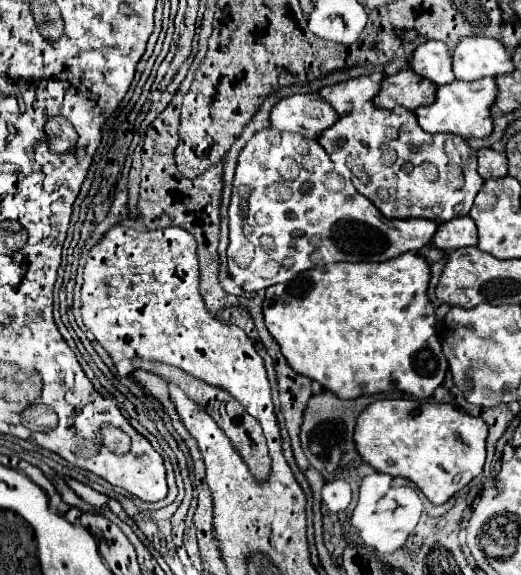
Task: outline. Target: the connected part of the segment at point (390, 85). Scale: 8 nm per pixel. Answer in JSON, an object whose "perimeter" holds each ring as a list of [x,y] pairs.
{"perimeter":[[[399,71],[393,77],[383,79],[383,89],[381,93],[373,99],[373,103],[381,109],[393,109],[397,105],[403,105],[411,111],[423,105],[431,105],[435,101],[435,91],[437,85],[421,79],[415,75],[415,71]]]}

